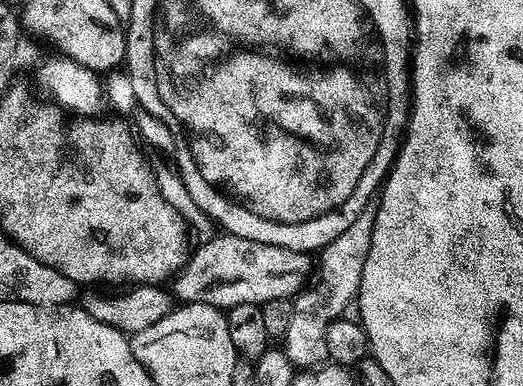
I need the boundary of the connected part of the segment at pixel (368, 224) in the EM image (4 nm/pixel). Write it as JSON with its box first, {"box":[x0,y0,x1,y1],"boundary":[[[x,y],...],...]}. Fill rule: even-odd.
{"box":[283,201,377,369],"boundary":[[[370,201],[366,207],[331,241],[322,247],[315,259],[307,289],[292,296],[293,312],[290,325],[283,336],[283,350],[294,368],[312,369],[329,359],[329,326],[342,318],[343,309],[357,298],[357,290],[363,277],[363,265],[367,265],[367,249],[371,249],[371,233],[375,229],[377,203]]]}

